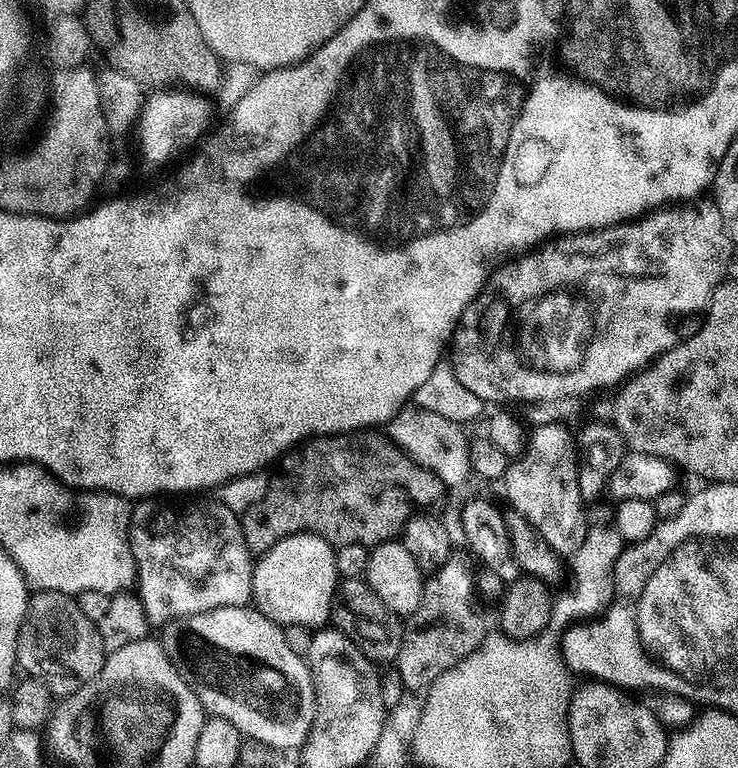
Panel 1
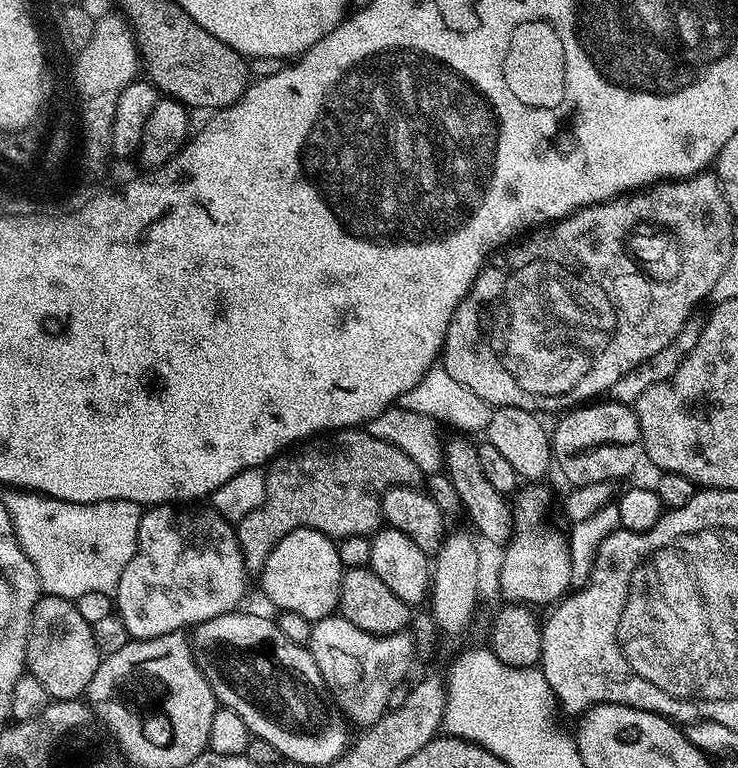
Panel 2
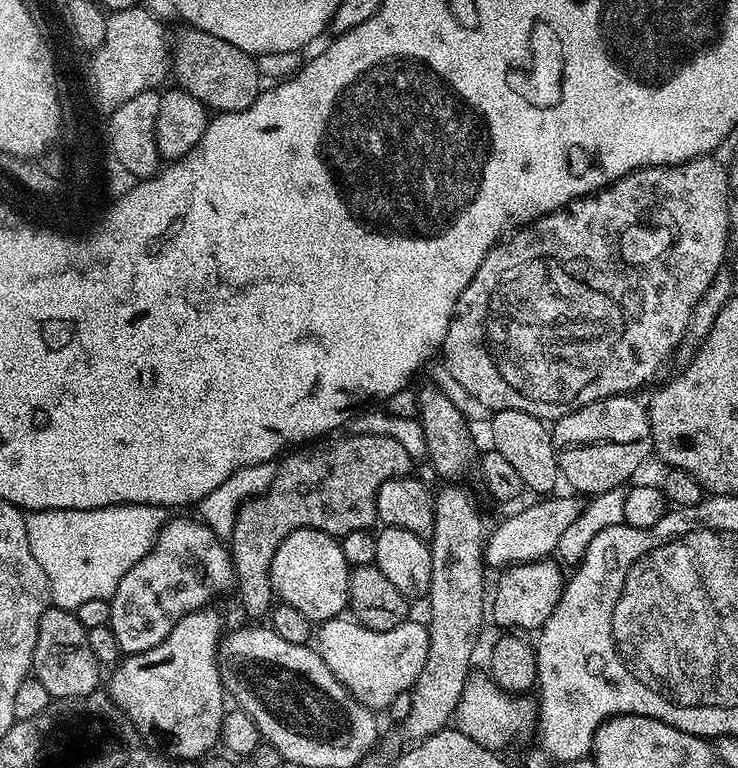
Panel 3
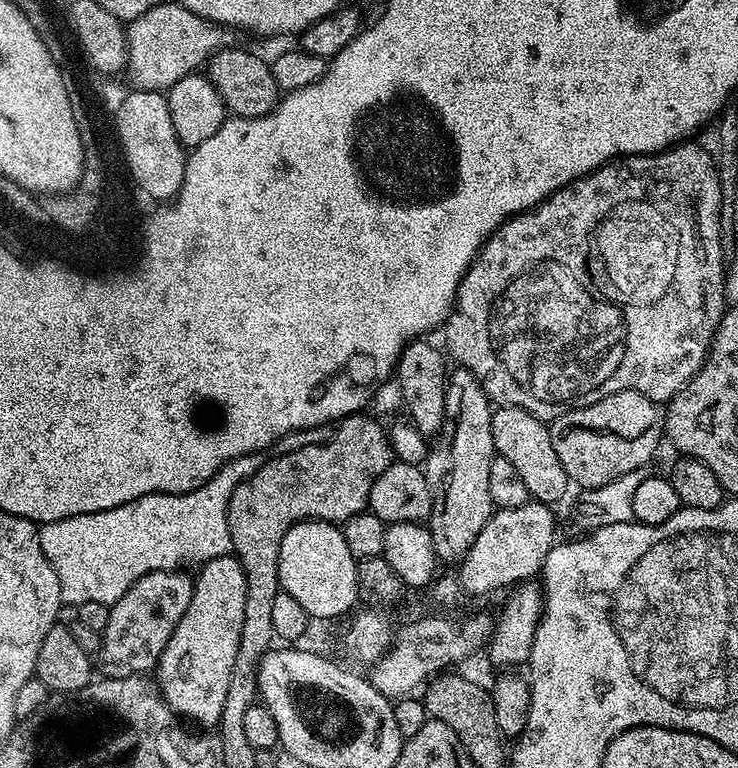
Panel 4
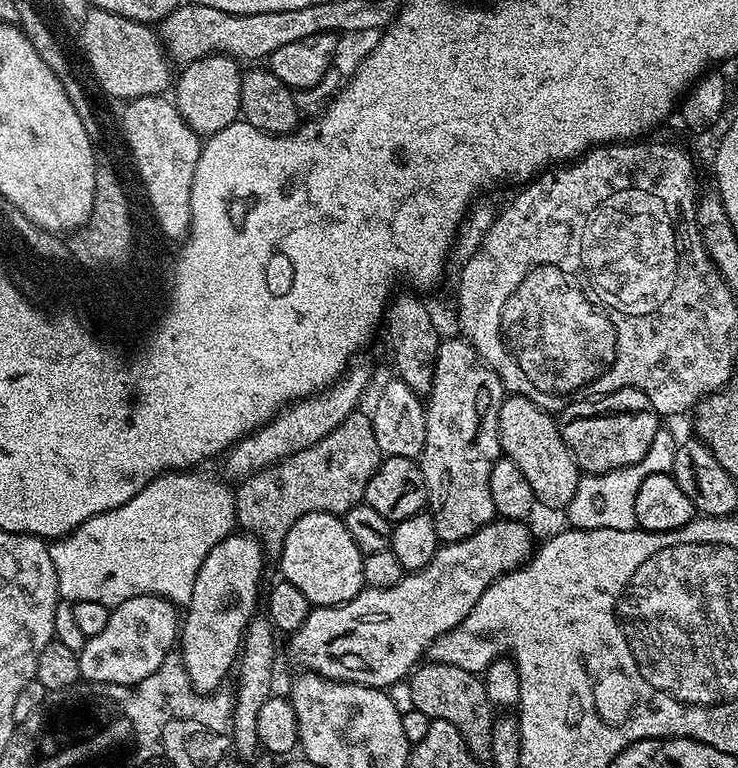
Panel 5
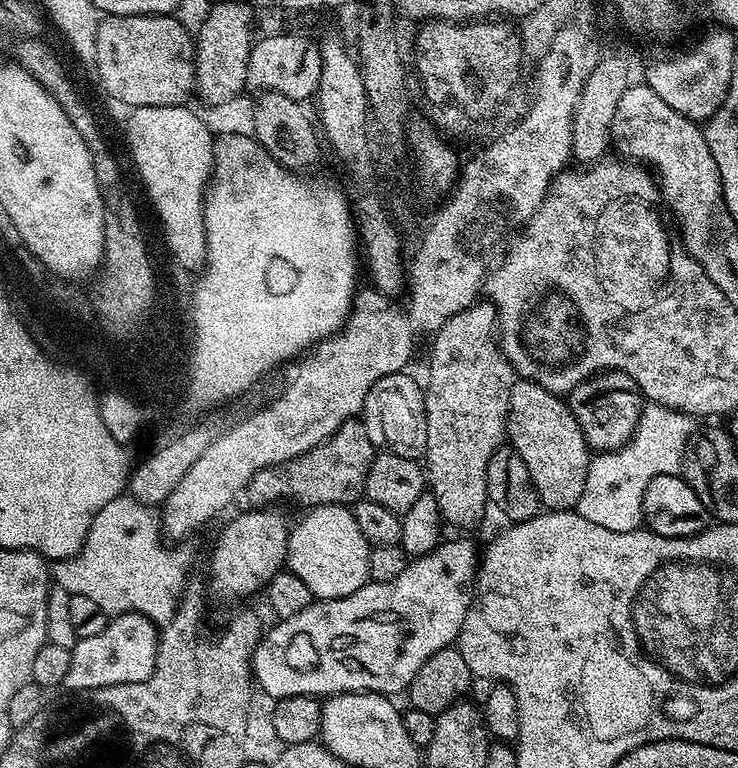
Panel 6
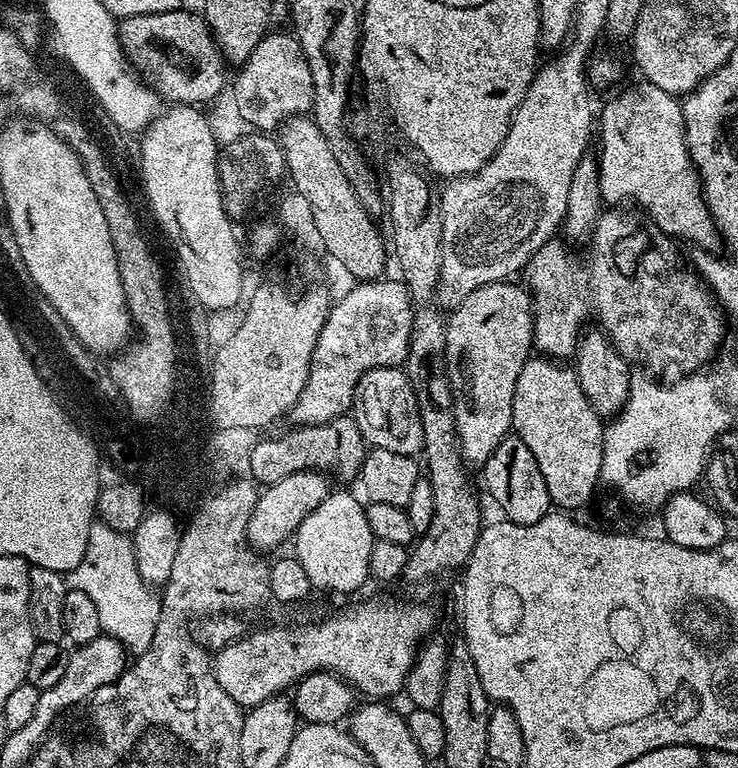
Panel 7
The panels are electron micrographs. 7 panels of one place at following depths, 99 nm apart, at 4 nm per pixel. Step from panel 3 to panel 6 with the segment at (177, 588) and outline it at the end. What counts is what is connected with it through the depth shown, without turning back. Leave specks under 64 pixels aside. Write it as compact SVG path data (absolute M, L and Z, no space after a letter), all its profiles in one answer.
M123 612L109 619L102 634L94 638L82 638L70 649L70 670L66 670L63 687L72 692L81 692L102 686L118 686L130 682L146 682L156 665L156 651L160 645L157 625L149 616L137 612Z

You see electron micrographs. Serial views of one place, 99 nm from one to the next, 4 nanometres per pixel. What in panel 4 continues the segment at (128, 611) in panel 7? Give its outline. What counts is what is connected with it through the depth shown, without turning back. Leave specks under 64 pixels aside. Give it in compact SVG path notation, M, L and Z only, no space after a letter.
M251 452L234 458L222 465L205 484L198 486L193 492L155 492L134 502L114 506L110 510L78 514L62 518L58 522L39 525L42 554L46 554L46 562L50 562L50 566L54 566L54 574L58 574L61 601L65 605L72 604L71 606L79 606L82 602L102 602L111 606L130 590L130 586L134 586L134 582L138 582L138 578L146 574L176 570L195 560L203 562L229 555L232 552L228 525L230 494L234 494L234 490L238 490L238 486L246 482L250 474L258 474L265 459L264 452Z

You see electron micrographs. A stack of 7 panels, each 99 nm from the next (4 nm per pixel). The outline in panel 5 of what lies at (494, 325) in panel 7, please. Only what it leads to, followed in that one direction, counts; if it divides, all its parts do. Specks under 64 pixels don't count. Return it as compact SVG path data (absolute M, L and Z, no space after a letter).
M457 338L457 340L441 339L438 362L434 366L434 382L432 383L432 389L426 393L426 407L424 409L426 414L426 446L420 451L418 463L422 470L422 478L426 478L427 511L434 522L434 530L438 534L438 538L445 544L453 544L462 538L470 538L470 534L482 530L482 526L491 524L496 516L494 498L490 498L490 470L494 466L494 462L501 459L502 456L500 439L498 438L498 410L502 406L505 395L506 389L503 382L498 378L498 374L494 374L494 370L490 370L488 363L474 351L467 340L463 338Z

